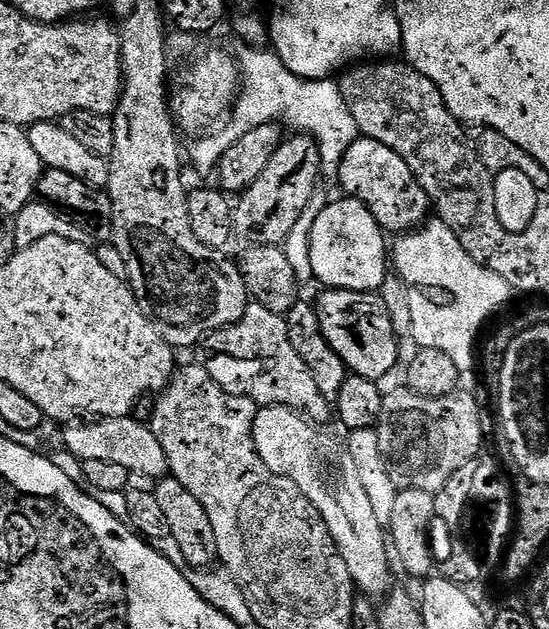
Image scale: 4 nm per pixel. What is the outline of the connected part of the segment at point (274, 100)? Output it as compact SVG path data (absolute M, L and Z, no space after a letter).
M248 49L242 58L242 90L227 120L228 128L221 135L209 134L193 142L196 143L192 147L193 165L200 171L215 172L226 151L243 135L250 133L250 129L277 121L285 128L293 127L293 132L311 135L320 145L320 162L324 165L340 164L346 151L358 138L356 121L348 102L342 97L339 82L331 78L303 79L286 69L275 50Z

